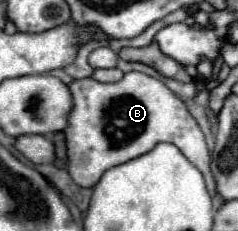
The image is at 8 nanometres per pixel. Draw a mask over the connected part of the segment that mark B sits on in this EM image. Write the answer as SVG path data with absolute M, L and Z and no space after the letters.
M128 72L122 80L112 84L102 84L92 78L72 80L68 90L72 94L72 108L68 112L64 136L68 174L78 186L92 188L108 168L150 152L158 142L170 142L204 174L206 186L210 194L214 194L214 182L208 170L210 154L204 134L190 116L186 104L168 90L166 84L142 72Z

